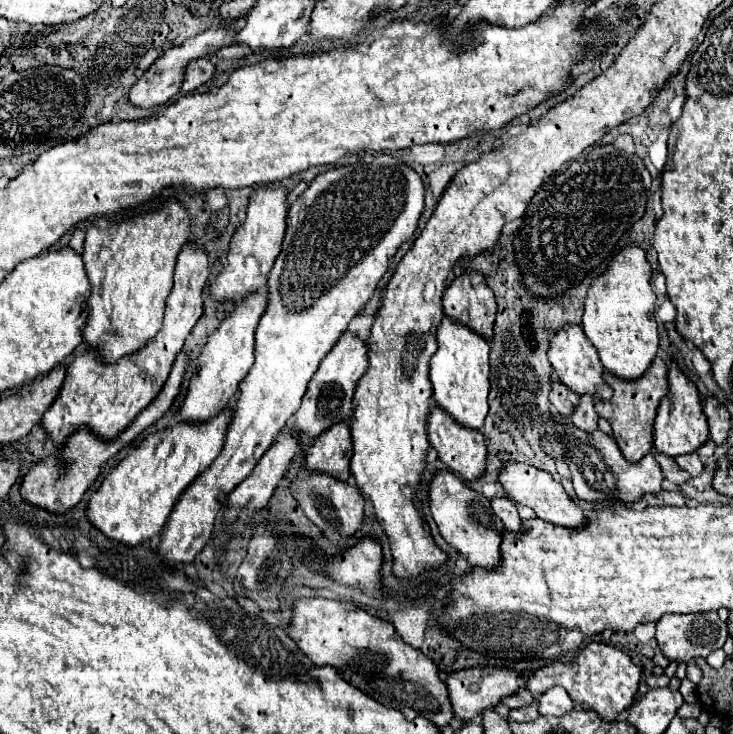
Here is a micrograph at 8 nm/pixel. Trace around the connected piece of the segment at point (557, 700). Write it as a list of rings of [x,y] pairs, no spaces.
[[[554,686],[548,692],[544,692],[538,698],[538,710],[542,716],[564,716],[566,712],[570,712],[574,708],[568,692],[564,692],[564,688]]]

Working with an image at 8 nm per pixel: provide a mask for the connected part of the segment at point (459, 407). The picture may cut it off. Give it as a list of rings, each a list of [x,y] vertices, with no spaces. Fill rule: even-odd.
[[[444,318],[444,322],[438,328],[438,352],[432,356],[430,360],[430,382],[434,388],[434,402],[436,406],[440,406],[446,414],[452,416],[452,420],[464,428],[470,430],[480,430],[484,426],[484,418],[488,414],[488,392],[490,392],[490,382],[488,382],[488,342],[484,338],[480,338],[478,334],[474,334],[470,328],[452,322],[448,318]]]

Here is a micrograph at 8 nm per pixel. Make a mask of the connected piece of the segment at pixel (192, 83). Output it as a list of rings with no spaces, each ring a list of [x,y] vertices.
[[[196,58],[192,62],[188,62],[188,68],[184,70],[184,84],[182,90],[184,92],[192,92],[198,86],[202,86],[204,82],[208,82],[214,74],[214,64],[208,62],[206,58]]]

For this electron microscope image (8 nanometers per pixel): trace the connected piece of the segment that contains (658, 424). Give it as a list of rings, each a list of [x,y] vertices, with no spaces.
[[[672,364],[672,368],[668,370],[668,384],[670,390],[660,400],[658,416],[654,420],[654,452],[676,458],[682,454],[696,452],[708,440],[708,424],[700,406],[696,386],[678,370],[676,364]]]

